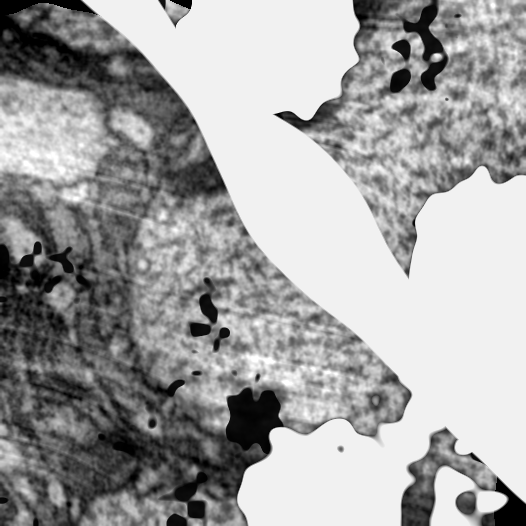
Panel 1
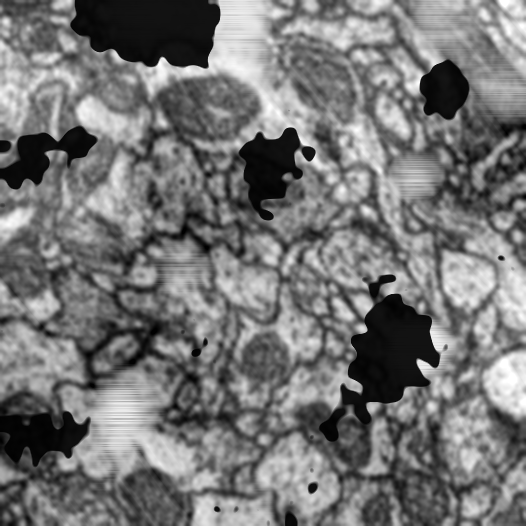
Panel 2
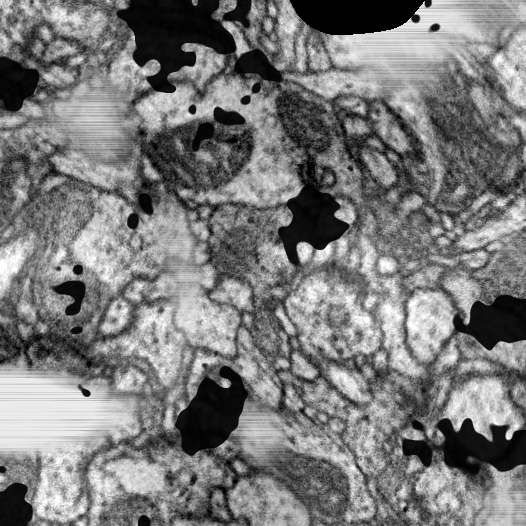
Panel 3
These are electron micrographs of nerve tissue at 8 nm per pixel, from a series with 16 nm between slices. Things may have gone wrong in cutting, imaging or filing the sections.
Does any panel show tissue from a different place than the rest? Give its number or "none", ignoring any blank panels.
1

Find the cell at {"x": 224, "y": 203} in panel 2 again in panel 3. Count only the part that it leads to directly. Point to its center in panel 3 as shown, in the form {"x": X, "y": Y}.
{"x": 202, "y": 253}

